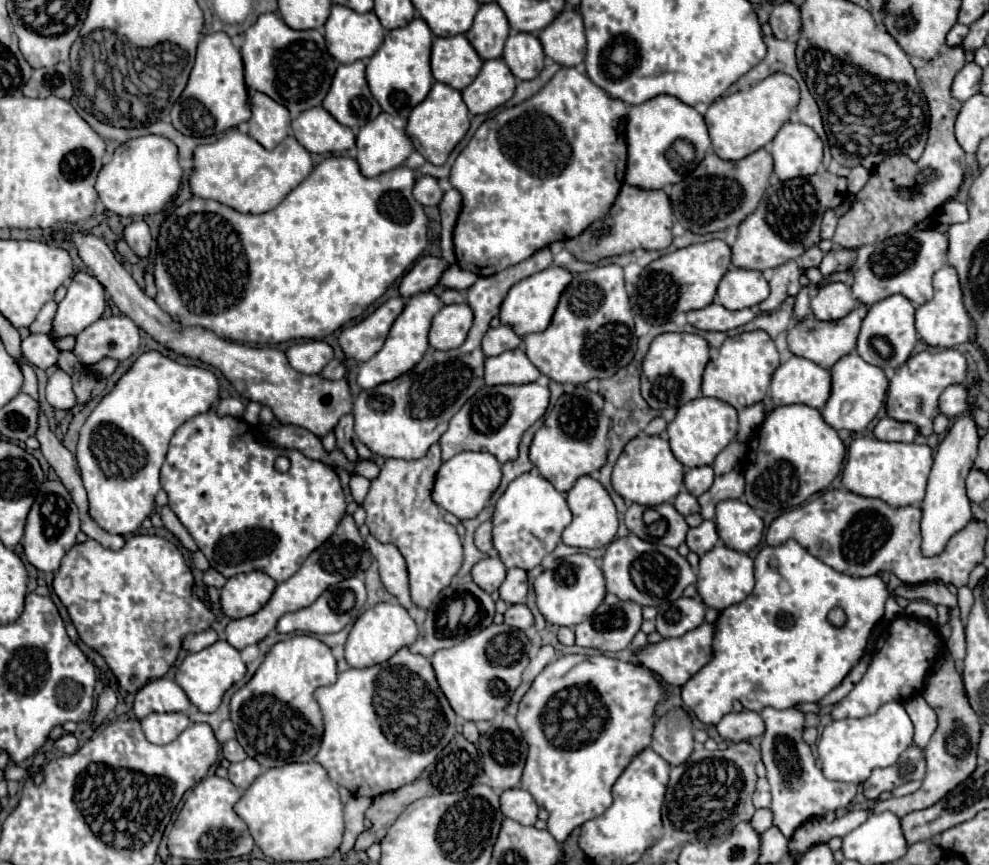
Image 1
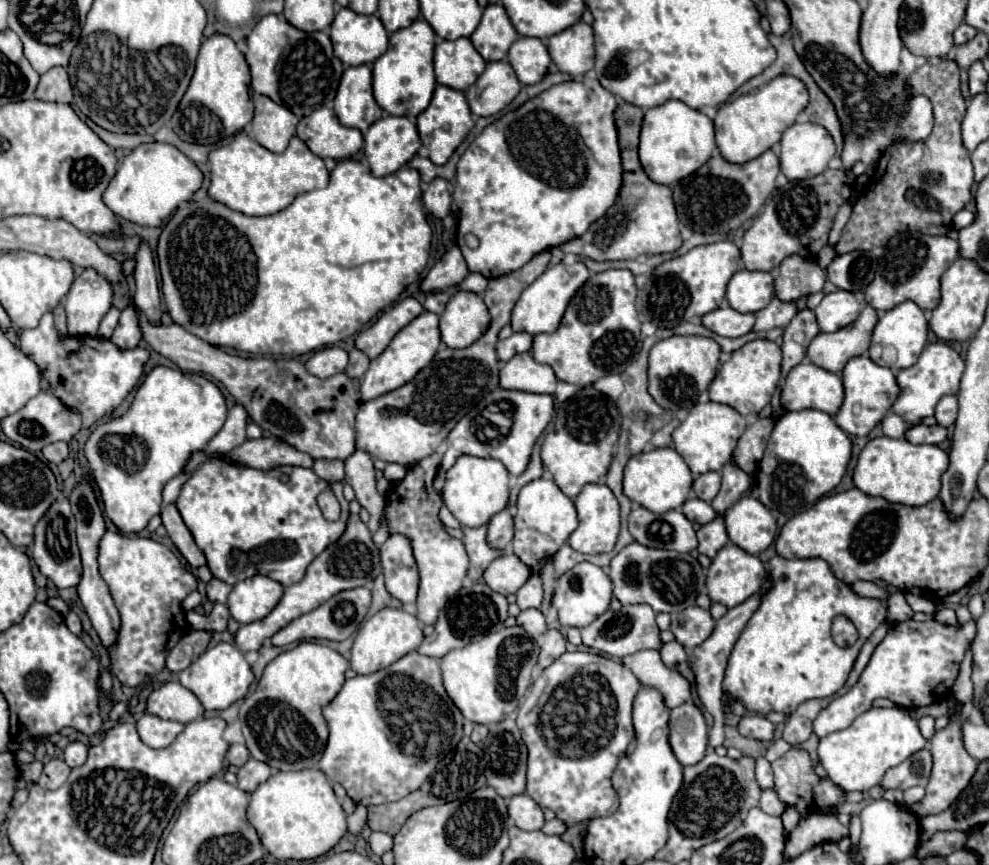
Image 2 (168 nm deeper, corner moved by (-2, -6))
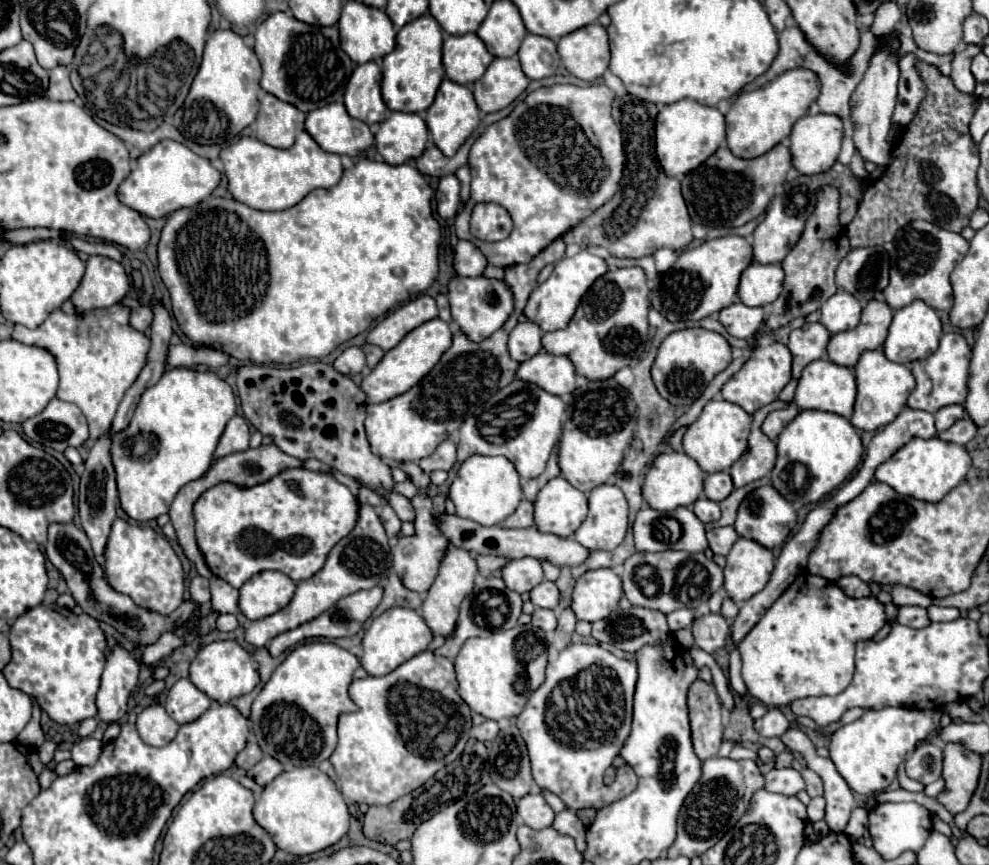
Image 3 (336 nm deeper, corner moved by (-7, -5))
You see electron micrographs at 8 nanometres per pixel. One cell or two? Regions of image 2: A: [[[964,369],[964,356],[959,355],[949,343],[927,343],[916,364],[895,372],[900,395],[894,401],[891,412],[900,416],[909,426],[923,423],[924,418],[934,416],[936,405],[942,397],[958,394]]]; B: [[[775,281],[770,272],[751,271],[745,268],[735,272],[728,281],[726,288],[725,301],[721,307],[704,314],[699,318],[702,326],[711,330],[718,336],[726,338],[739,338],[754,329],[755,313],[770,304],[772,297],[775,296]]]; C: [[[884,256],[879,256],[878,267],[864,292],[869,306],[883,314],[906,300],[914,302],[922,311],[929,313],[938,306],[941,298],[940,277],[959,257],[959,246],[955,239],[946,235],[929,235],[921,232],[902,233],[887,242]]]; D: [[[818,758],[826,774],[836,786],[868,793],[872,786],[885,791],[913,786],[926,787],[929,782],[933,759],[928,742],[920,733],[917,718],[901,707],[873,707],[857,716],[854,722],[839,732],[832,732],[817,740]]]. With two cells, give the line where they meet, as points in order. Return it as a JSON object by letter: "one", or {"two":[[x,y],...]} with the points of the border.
{"A":"one","B":{"two":[[726,304],[742,313],[754,313]]},"C":"one","D":{"two":[[927,747],[924,746],[891,767],[881,777],[879,787]]}}

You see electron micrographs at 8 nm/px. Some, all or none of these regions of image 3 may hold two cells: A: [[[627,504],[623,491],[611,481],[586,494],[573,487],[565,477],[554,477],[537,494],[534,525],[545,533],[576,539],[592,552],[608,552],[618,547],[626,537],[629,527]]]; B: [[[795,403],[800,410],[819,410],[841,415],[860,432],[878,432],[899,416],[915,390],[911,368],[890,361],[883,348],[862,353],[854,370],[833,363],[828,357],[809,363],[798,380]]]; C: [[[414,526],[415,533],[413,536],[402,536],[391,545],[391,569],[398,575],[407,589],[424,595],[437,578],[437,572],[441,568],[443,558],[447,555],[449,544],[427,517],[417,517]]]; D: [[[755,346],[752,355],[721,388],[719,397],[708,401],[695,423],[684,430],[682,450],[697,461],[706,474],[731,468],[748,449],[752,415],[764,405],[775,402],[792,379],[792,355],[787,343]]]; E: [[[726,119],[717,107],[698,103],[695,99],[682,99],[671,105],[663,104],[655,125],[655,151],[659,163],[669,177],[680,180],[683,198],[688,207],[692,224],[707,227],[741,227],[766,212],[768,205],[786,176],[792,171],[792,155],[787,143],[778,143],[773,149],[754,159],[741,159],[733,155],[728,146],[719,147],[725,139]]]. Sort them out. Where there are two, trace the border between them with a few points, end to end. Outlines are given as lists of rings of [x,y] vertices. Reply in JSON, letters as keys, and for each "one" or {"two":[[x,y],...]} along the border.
{"A":{"two":[[588,494],[586,517],[574,531],[572,537]]},"B":{"two":[[854,370],[856,396],[850,419]]},"C":"one","D":{"two":[[719,397],[721,396],[725,400],[738,404],[751,415]]},"E":{"two":[[720,147],[703,162],[678,178]]}}

